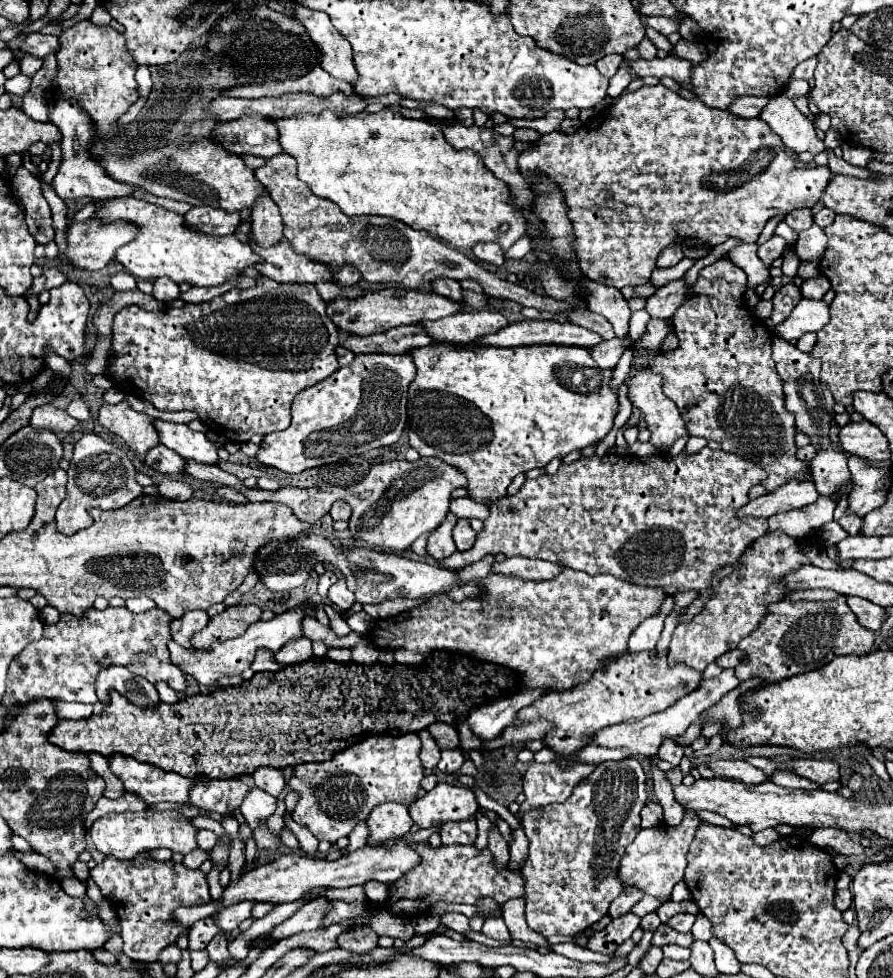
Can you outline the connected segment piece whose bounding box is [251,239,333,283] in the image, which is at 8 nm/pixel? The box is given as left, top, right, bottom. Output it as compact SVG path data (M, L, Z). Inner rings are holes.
M283 239L279 247L259 249L255 243L251 243L259 255L263 255L263 263L255 267L265 277L277 281L277 283L319 283L319 281L331 281L331 269L323 267L323 263L315 263L307 259L307 255L299 255L293 251L291 243Z

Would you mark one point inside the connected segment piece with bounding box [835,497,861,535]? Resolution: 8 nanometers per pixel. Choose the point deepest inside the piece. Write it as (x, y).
(850, 523)

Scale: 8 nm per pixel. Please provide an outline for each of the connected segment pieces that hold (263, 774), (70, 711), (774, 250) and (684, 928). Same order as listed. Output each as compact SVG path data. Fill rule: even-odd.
M257 767L253 771L253 779L255 779L255 785L261 787L263 791L267 791L269 795L273 797L279 797L279 793L283 791L285 787L285 779L283 779L283 773L279 769L271 769L271 767Z
M55 701L55 711L61 719L83 719L83 717L91 717L93 715L93 705L77 705L77 703L63 703L63 701Z
M775 235L763 245L759 245L759 259L765 263L767 269L771 269L771 263L783 255L783 247L785 247L785 239L775 237Z
M679 913L679 915L673 915L667 921L667 925L673 927L673 929L677 929L677 931L681 931L681 933L689 933L691 927L693 927L693 921L695 921L695 915L691 915L691 913Z

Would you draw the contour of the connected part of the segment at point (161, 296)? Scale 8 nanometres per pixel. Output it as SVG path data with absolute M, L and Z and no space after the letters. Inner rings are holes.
M155 279L153 281L153 297L165 303L171 303L181 295L179 285L173 279Z

